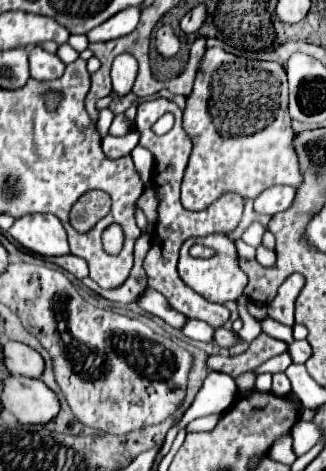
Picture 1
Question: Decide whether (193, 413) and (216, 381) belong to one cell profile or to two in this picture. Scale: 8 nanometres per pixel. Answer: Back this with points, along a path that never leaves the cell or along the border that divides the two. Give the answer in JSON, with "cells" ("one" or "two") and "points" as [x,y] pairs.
{"cells":"one","points":[[208,397]]}

